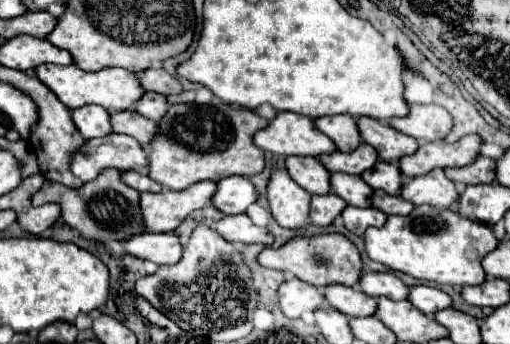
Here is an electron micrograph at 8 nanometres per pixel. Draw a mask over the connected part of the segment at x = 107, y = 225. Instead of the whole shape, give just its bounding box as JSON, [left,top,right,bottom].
[31,170,145,242]

